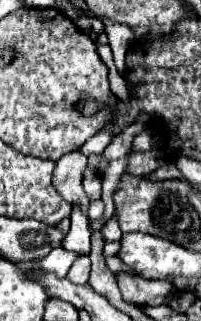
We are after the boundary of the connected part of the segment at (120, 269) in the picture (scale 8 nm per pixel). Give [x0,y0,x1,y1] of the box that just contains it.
[106,255,138,275]

